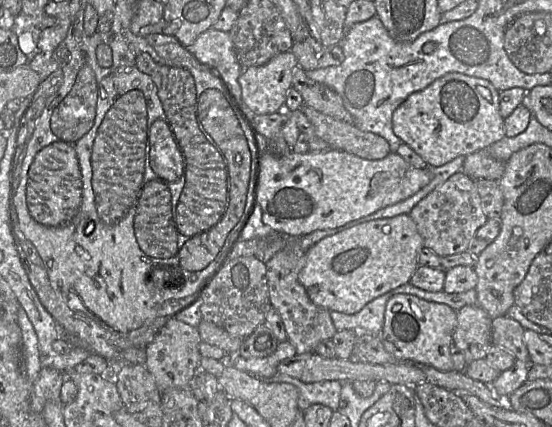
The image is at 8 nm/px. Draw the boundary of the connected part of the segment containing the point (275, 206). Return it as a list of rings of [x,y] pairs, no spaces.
[[[255,132],[255,139],[258,147],[258,179],[257,179],[257,187],[256,187],[256,198],[257,202],[262,210],[262,221],[265,225],[272,228],[275,232],[283,235],[283,236],[293,236],[293,237],[302,237],[306,234],[312,233],[317,230],[324,229],[332,229],[356,219],[360,219],[376,211],[385,208],[387,206],[396,204],[401,202],[415,193],[417,193],[420,189],[425,187],[432,178],[432,173],[430,168],[415,168],[410,165],[407,161],[405,161],[400,155],[397,153],[390,153],[385,158],[380,160],[368,160],[360,158],[356,155],[349,154],[343,151],[338,150],[328,150],[325,152],[310,152],[300,154],[291,152],[287,156],[276,158],[271,154],[266,152],[266,138],[261,134]]]

